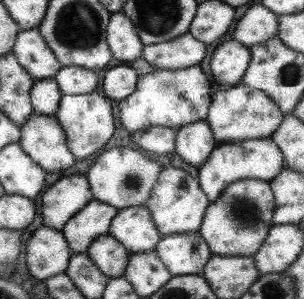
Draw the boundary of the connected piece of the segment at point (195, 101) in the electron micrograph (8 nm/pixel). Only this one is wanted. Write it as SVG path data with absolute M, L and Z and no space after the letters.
M199 65L181 70L145 70L139 73L135 90L119 101L119 119L129 132L149 126L179 128L204 121L210 102L211 86Z

